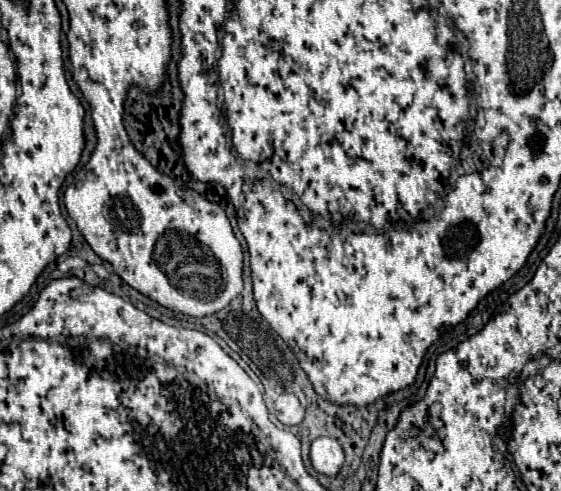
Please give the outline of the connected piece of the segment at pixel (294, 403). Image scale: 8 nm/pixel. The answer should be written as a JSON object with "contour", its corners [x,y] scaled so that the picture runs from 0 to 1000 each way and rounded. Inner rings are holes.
{"contour":[[[503,800],[492,813],[492,849],[503,866],[513,866],[513,870],[531,866],[542,853],[542,829],[535,825],[528,804]]]}

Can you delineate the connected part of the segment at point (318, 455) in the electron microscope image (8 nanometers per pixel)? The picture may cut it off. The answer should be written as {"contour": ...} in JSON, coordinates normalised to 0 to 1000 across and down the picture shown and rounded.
{"contour":[[[567,890],[553,914],[553,939],[563,963],[599,967],[613,947],[613,919],[592,890]]]}

